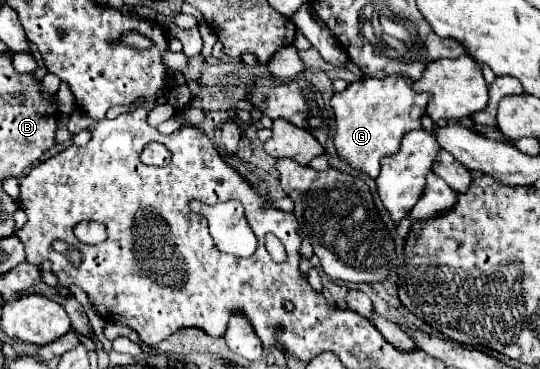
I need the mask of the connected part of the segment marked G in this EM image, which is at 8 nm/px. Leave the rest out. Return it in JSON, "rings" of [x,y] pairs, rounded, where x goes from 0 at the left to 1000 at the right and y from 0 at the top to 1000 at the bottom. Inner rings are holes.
{"rings":[[[717,206],[709,217],[672,211],[646,228],[635,249],[613,266],[613,287],[620,304],[624,423],[661,466],[683,482],[698,482],[702,434],[735,412],[750,358],[780,347],[776,325],[794,266],[794,255],[769,255],[761,244],[761,222],[743,206]]]}

